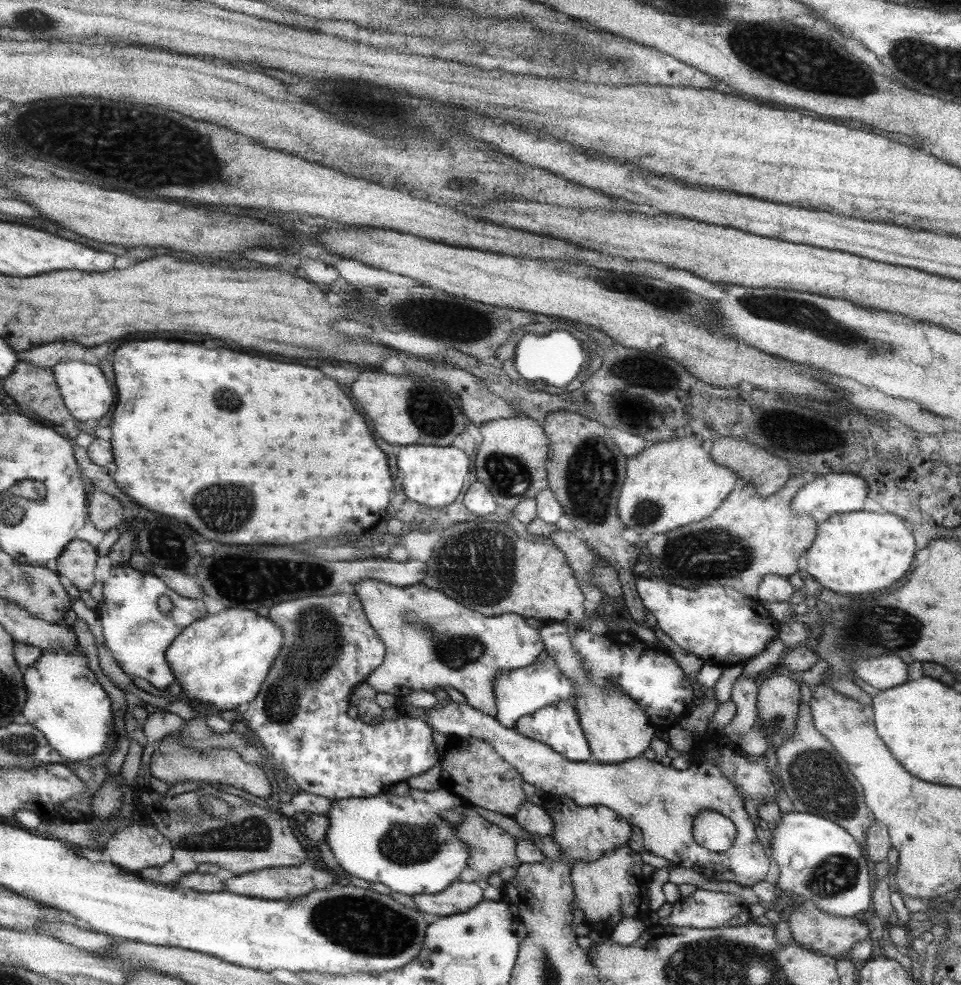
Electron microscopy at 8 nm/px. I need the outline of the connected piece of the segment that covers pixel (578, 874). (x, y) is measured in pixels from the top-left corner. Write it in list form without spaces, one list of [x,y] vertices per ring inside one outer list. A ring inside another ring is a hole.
[[[626,845],[611,851],[594,862],[574,862],[570,879],[575,889],[575,906],[586,915],[584,923],[608,940],[620,920],[645,919],[649,906],[649,878],[642,875],[641,852]]]

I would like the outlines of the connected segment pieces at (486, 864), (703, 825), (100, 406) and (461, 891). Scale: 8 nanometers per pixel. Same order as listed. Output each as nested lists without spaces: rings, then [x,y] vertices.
[[[463,802],[459,803],[459,807],[462,810],[462,821],[456,824],[456,832],[459,833],[460,840],[464,844],[468,844],[468,848],[471,849],[471,858],[468,862],[470,868],[478,871],[480,877],[486,881],[490,881],[494,878],[494,873],[497,875],[501,868],[518,868],[522,864],[516,855],[516,838],[509,835],[500,826],[484,819],[471,808],[471,805],[466,805]]]
[[[700,810],[694,818],[692,834],[702,848],[712,852],[726,852],[735,844],[738,826],[716,810]]]
[[[62,360],[53,368],[68,409],[77,421],[103,420],[114,408],[118,394],[114,386],[108,382],[100,365],[90,364],[86,360]]]
[[[456,882],[447,891],[434,895],[414,896],[414,902],[418,910],[428,912],[428,914],[438,914],[438,916],[450,916],[450,914],[460,914],[475,908],[479,903],[483,903],[483,890],[475,883]]]

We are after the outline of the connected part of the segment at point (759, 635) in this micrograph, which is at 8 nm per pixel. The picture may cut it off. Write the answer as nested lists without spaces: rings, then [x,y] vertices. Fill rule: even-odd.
[[[638,580],[635,584],[646,610],[652,612],[663,634],[670,637],[682,650],[700,656],[706,663],[713,663],[721,669],[737,664],[744,664],[758,654],[778,637],[778,622],[762,606],[760,600],[744,595],[739,589],[726,586],[700,586],[696,589],[682,588],[662,580]]]

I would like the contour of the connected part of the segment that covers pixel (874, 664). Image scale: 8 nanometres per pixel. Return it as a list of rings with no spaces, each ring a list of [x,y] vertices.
[[[882,656],[874,660],[854,660],[851,670],[860,680],[879,691],[889,690],[908,680],[908,668],[898,656]]]

